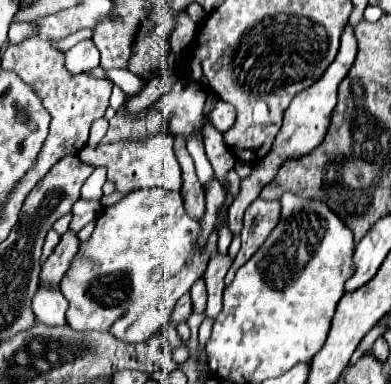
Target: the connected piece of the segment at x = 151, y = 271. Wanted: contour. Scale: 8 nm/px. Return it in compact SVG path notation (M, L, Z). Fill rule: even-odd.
M142 188L126 194L120 202L106 206L102 216L96 222L96 230L92 232L90 240L80 246L68 274L64 276L60 290L70 302L70 308L66 312L68 324L74 330L88 332L108 330L116 318L120 318L134 298L142 296L144 290L154 290L154 284L159 279L169 279L190 260L194 254L196 242L198 242L200 224L194 222L182 204L182 194L178 190L166 190L166 188Z

